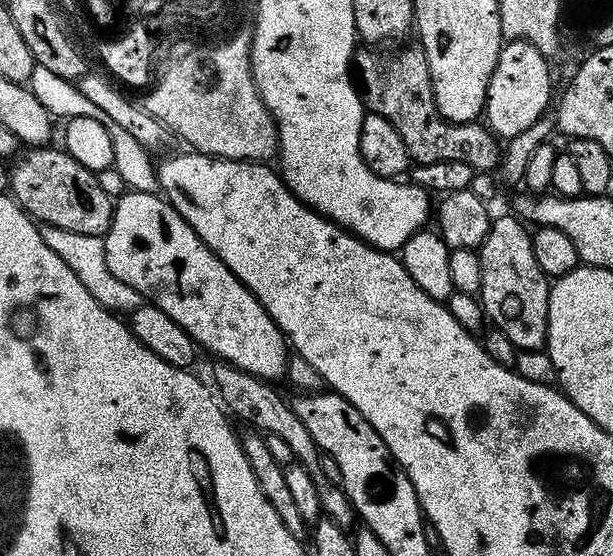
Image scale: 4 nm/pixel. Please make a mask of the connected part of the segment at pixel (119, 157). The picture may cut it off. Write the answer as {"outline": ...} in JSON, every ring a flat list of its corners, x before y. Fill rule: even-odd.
{"outline":[[39,69,31,76,28,89,34,93,36,100,40,100,43,108,55,119,65,120,76,116,92,116,92,120,100,120,100,124,104,124,104,128,108,132,108,140,112,140,112,152,114,153,112,169,120,172,126,187,131,191,139,190,145,194,155,193,159,189,158,171,151,151,144,149,140,140,133,138,129,132,124,132,124,128,120,128,120,124,116,124,116,120,108,120,105,112,100,112,100,108,96,108,96,104,92,104,92,100,88,100,88,96,84,96,81,89,71,79,61,78,52,72]]}

